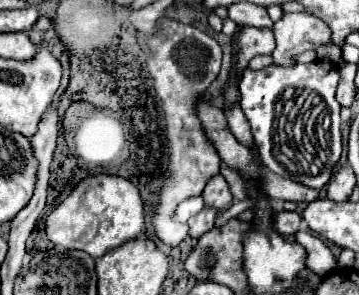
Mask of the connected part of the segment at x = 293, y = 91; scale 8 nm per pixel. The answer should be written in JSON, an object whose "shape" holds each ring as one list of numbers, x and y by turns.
{"shape":[[314,61,308,65,294,65,290,69,270,65,260,71,246,69,240,89,240,107,250,121,254,143,258,145,262,163,280,177,298,181,312,189,322,189,330,177,332,169,342,155,342,121,340,121,340,105,336,101,336,85,338,85,338,67,326,61]]}

